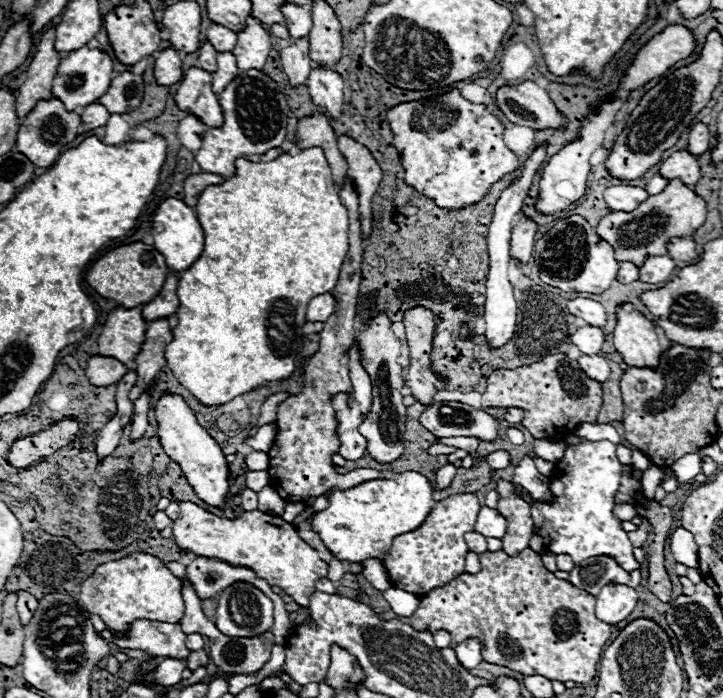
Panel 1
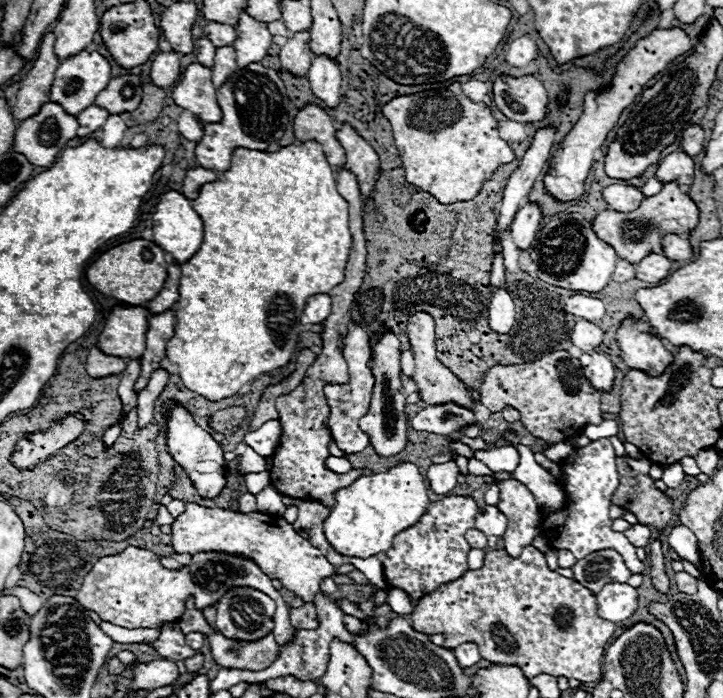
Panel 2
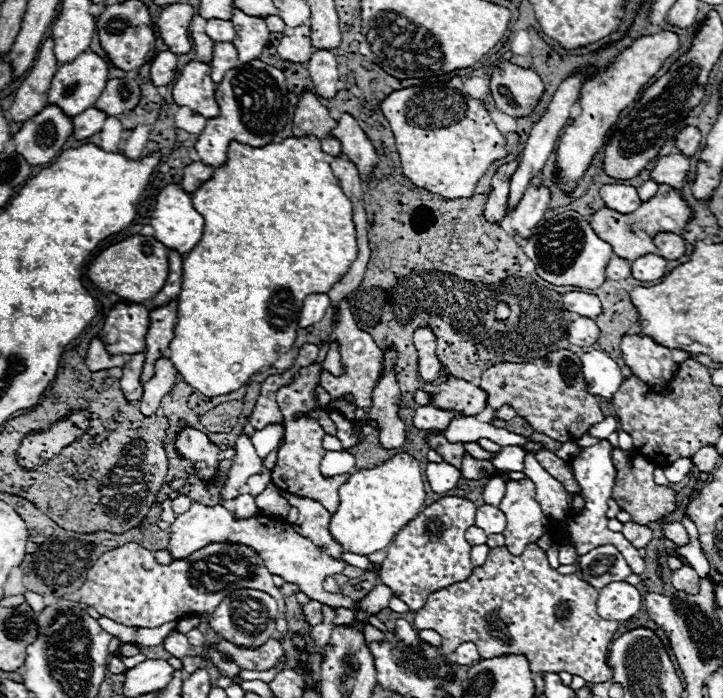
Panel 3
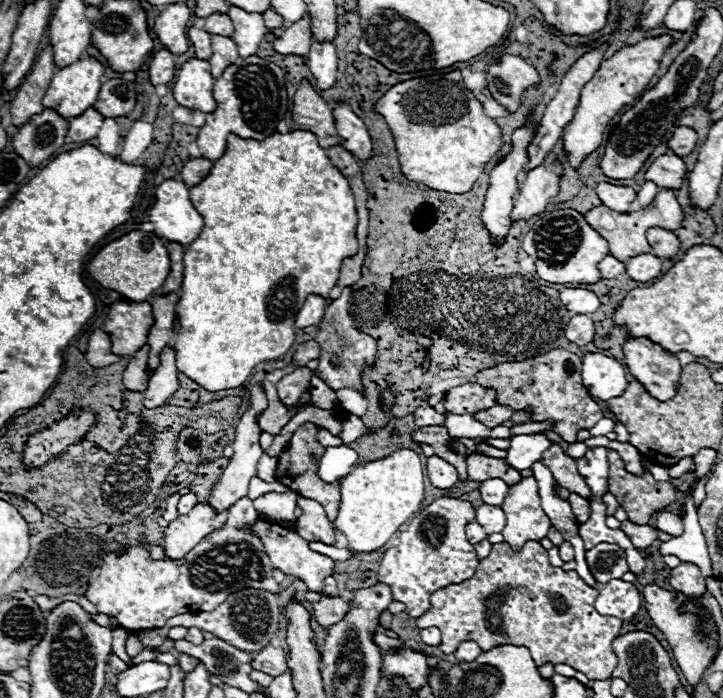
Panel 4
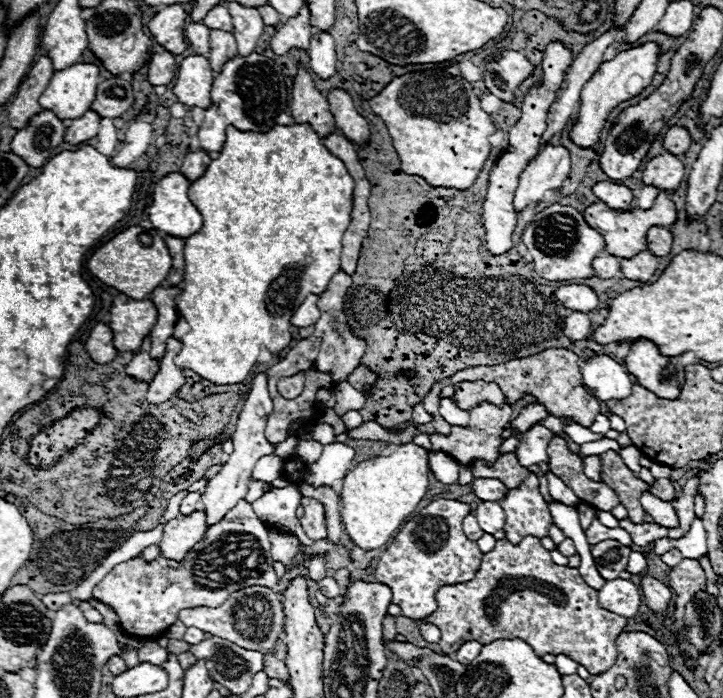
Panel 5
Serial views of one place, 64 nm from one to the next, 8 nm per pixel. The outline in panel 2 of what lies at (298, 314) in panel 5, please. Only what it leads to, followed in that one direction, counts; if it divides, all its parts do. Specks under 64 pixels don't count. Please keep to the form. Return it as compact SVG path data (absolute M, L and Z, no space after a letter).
M314 294L306 300L306 308L302 312L300 322L302 324L320 324L322 320L328 318L332 308L332 300L328 294Z

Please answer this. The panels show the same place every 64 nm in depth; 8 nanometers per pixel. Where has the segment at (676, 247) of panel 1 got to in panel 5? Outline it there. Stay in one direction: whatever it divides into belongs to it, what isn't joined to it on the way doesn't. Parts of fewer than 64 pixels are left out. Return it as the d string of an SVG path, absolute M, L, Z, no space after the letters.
M652 226L646 234L646 244L654 256L666 256L672 248L672 234L664 226Z

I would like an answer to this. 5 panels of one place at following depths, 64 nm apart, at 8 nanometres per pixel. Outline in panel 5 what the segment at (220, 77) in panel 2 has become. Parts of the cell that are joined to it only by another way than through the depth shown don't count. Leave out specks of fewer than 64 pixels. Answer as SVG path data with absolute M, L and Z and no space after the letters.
M210 30L210 66L214 68L214 72L222 70L222 64L232 58L238 56L236 50L236 38L232 32L224 32L224 30Z

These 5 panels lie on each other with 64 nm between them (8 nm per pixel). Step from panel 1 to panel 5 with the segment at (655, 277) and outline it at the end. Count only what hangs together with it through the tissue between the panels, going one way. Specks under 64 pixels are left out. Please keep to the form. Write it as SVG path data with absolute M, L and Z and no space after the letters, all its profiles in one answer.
M648 250L638 252L634 258L620 260L620 274L628 280L650 282L650 278L656 274L656 268L658 268L658 256L650 254Z

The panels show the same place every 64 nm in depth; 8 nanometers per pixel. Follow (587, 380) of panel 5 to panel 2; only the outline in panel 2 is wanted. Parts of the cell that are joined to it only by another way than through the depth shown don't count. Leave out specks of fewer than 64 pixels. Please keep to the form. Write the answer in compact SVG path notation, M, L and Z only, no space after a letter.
M590 352L590 354L582 354L580 356L582 368L584 368L584 376L586 380L600 392L610 392L612 384L614 384L614 364L608 360L606 354L600 352Z

